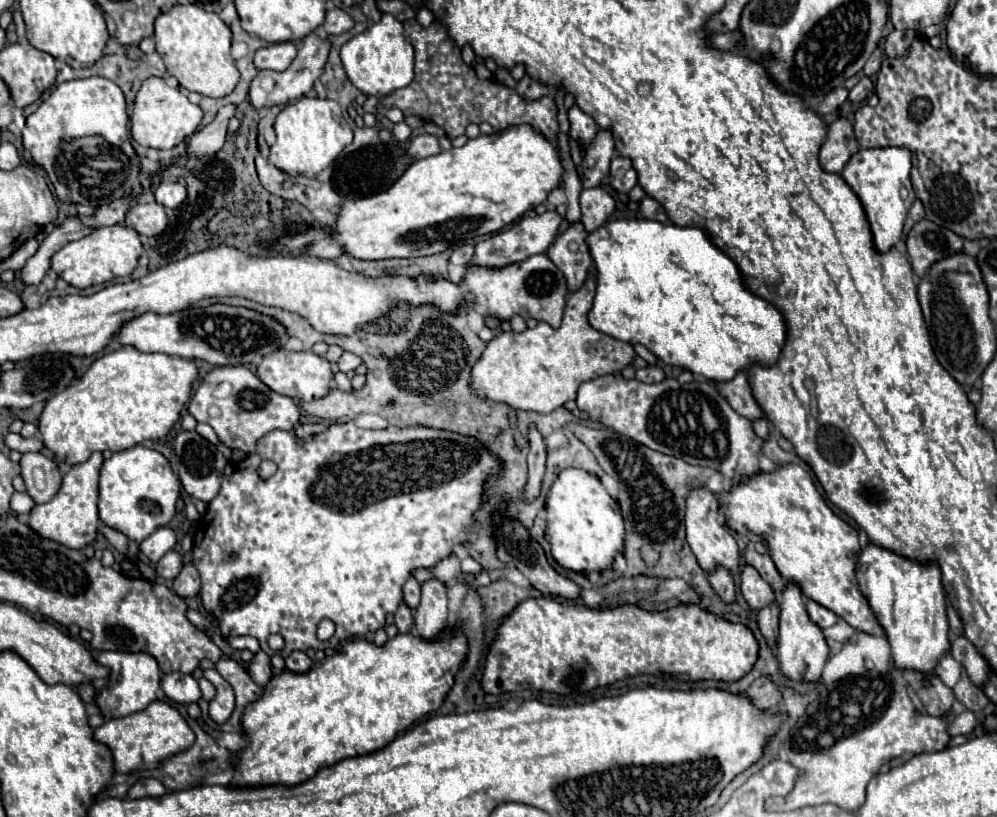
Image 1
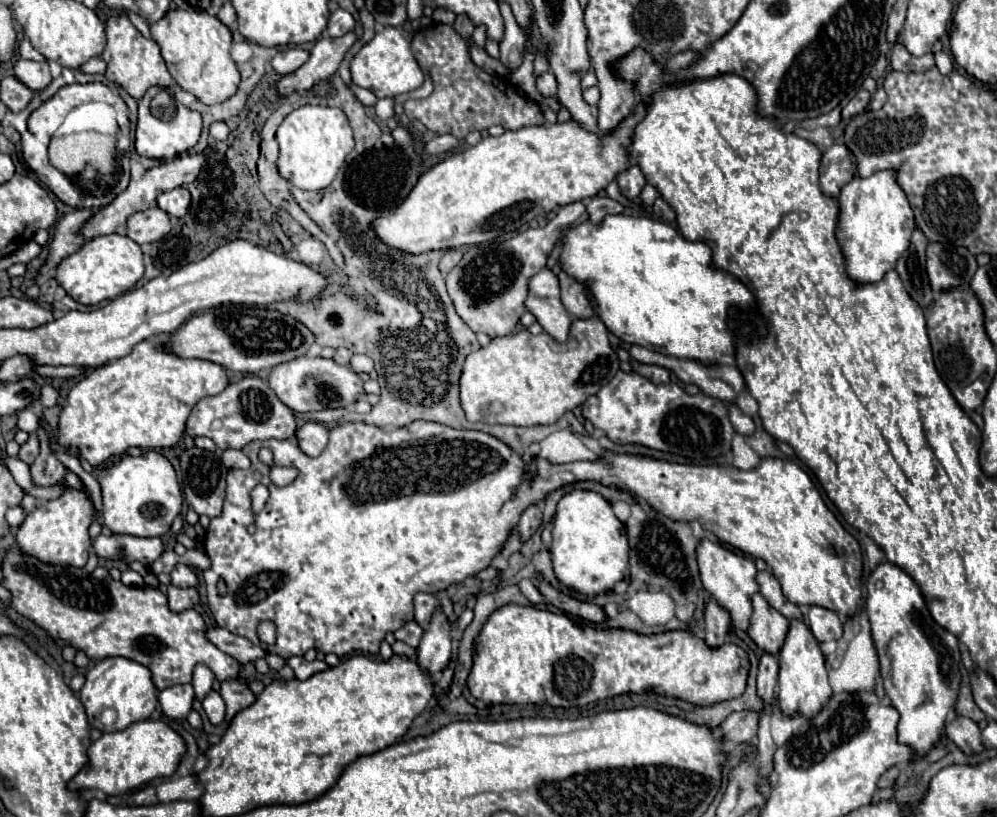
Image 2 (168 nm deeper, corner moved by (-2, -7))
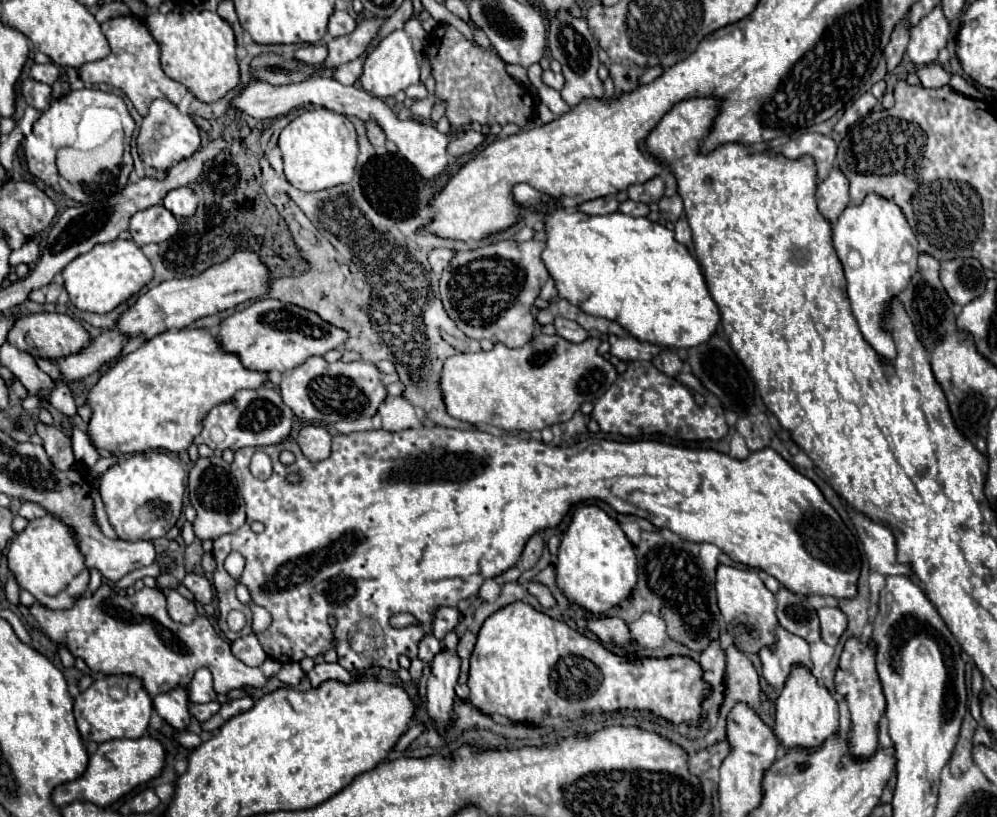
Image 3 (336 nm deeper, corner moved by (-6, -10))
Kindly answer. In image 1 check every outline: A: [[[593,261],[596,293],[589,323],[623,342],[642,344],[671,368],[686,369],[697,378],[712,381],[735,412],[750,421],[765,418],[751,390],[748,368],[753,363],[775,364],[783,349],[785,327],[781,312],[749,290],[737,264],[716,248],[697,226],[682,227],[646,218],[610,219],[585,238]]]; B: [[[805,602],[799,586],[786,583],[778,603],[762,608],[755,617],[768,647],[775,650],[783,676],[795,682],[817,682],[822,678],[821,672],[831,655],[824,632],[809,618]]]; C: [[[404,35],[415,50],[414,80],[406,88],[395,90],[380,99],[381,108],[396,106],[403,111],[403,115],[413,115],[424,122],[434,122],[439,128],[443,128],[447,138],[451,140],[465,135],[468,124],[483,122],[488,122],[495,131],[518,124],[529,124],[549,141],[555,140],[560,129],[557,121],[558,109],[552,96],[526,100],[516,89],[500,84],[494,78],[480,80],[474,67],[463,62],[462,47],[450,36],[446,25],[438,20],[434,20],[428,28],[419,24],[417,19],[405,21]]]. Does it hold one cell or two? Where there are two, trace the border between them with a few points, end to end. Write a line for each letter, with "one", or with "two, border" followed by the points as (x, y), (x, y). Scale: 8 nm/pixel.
A: two, border (747, 371), (740, 370), (731, 379), (712, 382)
B: two, border (778, 603), (778, 638), (775, 649)
C: one

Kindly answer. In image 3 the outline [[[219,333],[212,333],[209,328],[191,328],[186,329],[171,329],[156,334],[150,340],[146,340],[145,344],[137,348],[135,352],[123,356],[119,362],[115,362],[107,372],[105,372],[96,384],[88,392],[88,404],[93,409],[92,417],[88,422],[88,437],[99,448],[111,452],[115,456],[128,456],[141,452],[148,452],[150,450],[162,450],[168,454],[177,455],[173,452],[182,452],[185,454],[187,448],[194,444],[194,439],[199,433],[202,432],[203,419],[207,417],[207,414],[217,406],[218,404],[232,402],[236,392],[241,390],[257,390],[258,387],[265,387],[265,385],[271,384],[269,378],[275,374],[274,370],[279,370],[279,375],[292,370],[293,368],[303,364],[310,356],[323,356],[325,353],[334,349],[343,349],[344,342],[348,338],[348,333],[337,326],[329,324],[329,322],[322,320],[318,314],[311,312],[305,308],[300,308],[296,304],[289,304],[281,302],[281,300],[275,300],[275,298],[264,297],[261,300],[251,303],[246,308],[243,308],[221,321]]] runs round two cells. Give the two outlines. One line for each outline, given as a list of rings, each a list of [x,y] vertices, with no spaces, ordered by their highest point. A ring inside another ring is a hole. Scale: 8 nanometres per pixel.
[[[267,296],[258,300],[258,302],[251,303],[232,316],[223,319],[220,327],[219,333],[216,336],[223,350],[238,354],[245,368],[270,372],[271,375],[275,374],[274,370],[279,370],[279,375],[288,372],[303,364],[310,356],[323,356],[331,350],[343,349],[344,342],[348,338],[348,333],[345,330],[322,320],[315,312],[300,308],[296,304],[281,302],[281,300],[275,300],[275,298],[269,298]]]
[[[188,327],[186,329],[165,330],[165,332],[156,334],[156,336],[153,336],[153,338],[150,340],[146,340],[145,344],[141,345],[140,348],[137,348],[135,352],[131,352],[131,354],[123,356],[119,362],[115,362],[115,364],[113,364],[113,366],[111,366],[107,372],[99,377],[99,380],[88,392],[88,404],[93,409],[93,415],[88,422],[88,437],[97,447],[102,449],[104,448],[115,456],[128,456],[136,453],[148,452],[150,450],[162,450],[171,455],[177,455],[173,452],[182,452],[183,455],[185,454],[187,448],[194,444],[194,439],[196,439],[196,436],[202,432],[203,419],[207,417],[207,414],[209,414],[214,406],[222,403],[232,402],[235,393],[241,390],[257,390],[258,387],[265,387],[265,385],[271,384],[272,381],[269,381],[269,378],[272,378],[270,372],[249,370],[243,366],[238,354],[223,350],[223,347],[221,347],[216,334],[212,333],[212,330],[209,328]]]

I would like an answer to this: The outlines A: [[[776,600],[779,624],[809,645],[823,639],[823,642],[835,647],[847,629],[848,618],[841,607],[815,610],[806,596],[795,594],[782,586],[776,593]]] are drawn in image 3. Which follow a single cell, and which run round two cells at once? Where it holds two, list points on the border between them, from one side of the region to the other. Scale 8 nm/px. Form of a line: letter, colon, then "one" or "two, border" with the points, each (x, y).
A: two, border (817, 610), (819, 625), (821, 639)

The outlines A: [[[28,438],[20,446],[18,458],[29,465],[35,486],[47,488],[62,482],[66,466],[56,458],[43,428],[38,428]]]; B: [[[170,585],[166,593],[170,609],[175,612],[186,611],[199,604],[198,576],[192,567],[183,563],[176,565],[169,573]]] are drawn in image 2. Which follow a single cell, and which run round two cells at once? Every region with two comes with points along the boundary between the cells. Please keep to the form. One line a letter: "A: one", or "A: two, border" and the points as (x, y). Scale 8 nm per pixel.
A: two, border (36, 433), (39, 440), (39, 451), (37, 456), (28, 464)
B: two, border (170, 585), (194, 586), (196, 588)

